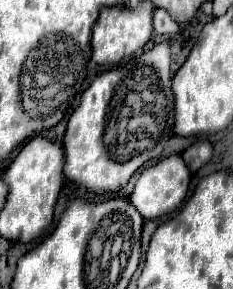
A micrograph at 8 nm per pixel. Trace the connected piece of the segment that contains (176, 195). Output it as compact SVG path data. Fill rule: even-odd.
M170 155L164 157L162 161L158 161L156 165L144 169L136 181L136 187L130 195L130 203L142 213L144 219L156 219L160 215L172 213L174 209L178 209L188 193L188 183L190 183L190 171L186 167L186 163L182 161L180 155Z

